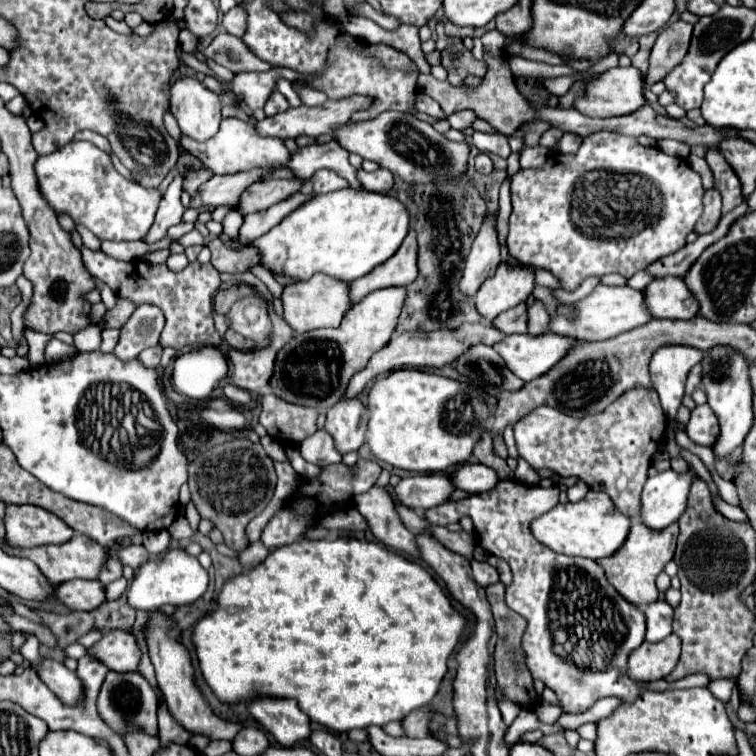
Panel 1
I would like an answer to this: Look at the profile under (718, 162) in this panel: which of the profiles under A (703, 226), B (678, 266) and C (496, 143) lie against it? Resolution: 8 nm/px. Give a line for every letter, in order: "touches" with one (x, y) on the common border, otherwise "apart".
A: touches (721, 199)
B: touches (733, 209)
C: apart

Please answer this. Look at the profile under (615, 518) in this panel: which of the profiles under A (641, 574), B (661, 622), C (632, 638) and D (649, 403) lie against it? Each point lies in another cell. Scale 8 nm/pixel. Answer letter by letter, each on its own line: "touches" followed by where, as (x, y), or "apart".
A: touches (620, 546)
B: apart
C: touches (549, 547)
D: touches (613, 502)

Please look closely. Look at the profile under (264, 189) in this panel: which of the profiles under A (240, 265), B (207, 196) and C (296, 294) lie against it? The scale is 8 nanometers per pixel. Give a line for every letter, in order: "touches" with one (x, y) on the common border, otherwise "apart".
A: apart
B: touches (243, 191)
C: apart

